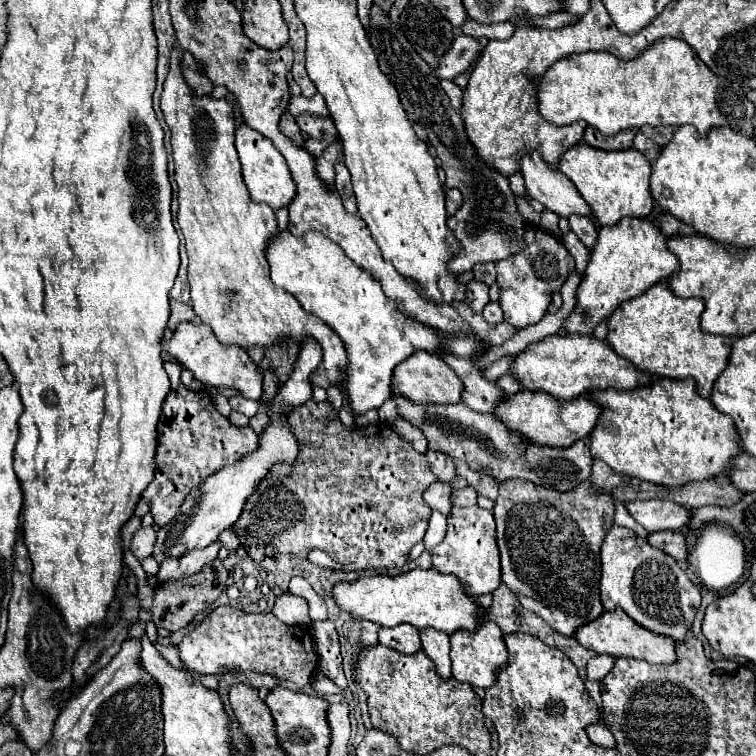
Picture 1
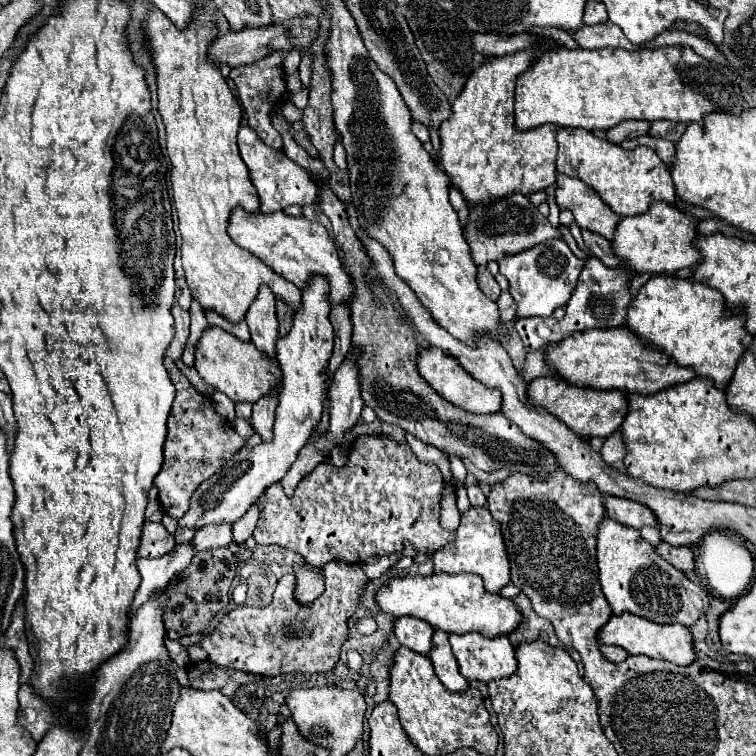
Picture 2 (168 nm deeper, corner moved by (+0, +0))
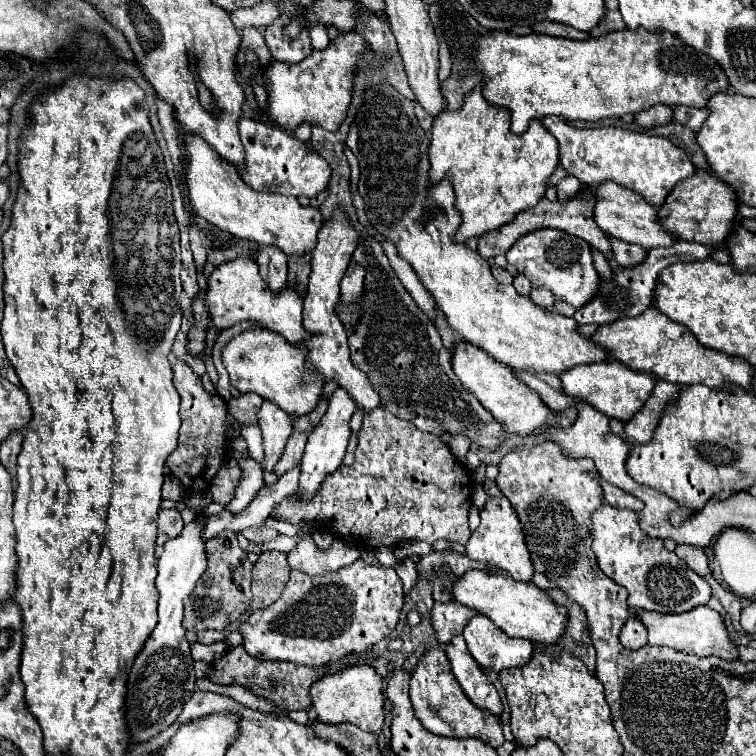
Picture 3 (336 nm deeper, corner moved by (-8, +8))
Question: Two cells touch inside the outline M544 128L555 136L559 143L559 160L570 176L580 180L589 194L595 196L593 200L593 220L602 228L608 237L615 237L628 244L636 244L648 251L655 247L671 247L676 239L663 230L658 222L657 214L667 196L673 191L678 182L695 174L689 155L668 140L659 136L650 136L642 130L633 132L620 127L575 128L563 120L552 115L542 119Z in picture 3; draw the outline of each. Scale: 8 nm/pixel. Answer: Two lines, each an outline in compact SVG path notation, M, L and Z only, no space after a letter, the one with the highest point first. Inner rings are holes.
M555 115L545 116L542 121L544 128L558 140L561 167L580 180L583 186L613 181L638 193L651 206L661 208L673 187L697 170L689 155L665 137L613 126L575 128Z
M605 181L597 185L584 185L583 187L587 193L595 196L595 200L593 200L593 220L608 237L615 237L628 244L636 244L646 251L650 248L671 247L672 244L675 244L676 239L665 232L658 222L657 214L660 208L648 204L638 193L613 181Z

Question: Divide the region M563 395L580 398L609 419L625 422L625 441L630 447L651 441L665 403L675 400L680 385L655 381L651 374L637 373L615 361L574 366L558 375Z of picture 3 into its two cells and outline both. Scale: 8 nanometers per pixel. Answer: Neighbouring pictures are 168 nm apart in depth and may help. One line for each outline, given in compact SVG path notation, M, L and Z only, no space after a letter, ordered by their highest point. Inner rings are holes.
M608 360L574 366L571 370L559 374L558 377L563 395L580 398L604 416L609 419L617 418L620 422L628 422L630 418L636 416L656 386L656 381L651 374L637 373L619 362Z
M656 381L656 386L643 408L639 409L636 416L625 422L625 441L630 447L651 441L665 403L675 400L679 391L680 385Z

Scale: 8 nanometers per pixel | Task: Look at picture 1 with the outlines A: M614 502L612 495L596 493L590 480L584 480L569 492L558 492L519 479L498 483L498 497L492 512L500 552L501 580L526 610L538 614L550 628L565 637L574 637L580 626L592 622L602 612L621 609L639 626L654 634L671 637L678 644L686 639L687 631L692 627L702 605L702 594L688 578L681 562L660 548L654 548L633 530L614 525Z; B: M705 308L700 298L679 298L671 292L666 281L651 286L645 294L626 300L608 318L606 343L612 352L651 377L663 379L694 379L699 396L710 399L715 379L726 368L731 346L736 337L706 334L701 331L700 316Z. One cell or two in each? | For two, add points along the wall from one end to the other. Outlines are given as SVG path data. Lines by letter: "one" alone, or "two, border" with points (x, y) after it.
A: two, border (614, 525), (606, 532), (599, 548), (599, 599), (604, 610)
B: one

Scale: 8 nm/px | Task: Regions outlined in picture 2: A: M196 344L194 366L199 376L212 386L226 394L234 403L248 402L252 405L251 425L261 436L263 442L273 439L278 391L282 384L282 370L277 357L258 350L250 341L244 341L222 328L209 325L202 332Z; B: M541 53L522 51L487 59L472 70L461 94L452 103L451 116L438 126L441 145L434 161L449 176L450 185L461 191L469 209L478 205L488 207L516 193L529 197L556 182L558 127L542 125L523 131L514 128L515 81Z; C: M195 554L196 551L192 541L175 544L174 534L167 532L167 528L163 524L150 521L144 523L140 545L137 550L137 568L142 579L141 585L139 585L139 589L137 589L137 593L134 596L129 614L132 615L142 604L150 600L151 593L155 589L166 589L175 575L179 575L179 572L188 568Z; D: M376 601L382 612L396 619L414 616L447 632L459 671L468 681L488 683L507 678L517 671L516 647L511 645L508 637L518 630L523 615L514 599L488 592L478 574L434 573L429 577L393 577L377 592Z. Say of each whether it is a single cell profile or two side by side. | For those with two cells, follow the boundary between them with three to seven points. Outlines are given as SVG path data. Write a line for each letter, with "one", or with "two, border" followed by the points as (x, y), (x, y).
A: two, border (276, 392), (261, 397), (252, 405)
B: one
C: two, border (176, 544), (169, 551), (157, 557), (138, 558)
D: two, border (447, 634), (451, 632), (465, 633), (474, 630), (488, 637), (508, 636)

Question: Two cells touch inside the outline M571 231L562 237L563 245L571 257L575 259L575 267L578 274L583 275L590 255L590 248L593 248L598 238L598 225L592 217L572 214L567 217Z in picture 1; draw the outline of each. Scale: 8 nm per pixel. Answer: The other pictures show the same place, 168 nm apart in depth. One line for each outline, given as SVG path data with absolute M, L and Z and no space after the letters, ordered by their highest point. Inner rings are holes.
M572 214L572 216L567 217L567 220L569 220L571 227L570 232L574 232L584 246L589 249L593 248L598 238L598 225L594 223L592 217Z
M568 232L565 237L562 237L563 245L567 249L567 252L571 254L571 257L575 259L575 267L578 274L583 275L585 267L589 260L590 249L579 240L574 232Z

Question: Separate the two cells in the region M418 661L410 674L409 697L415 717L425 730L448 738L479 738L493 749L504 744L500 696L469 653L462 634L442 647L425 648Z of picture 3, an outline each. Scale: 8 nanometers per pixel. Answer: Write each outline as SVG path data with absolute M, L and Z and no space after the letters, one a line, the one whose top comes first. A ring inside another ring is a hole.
M463 635L453 636L443 649L450 662L451 672L468 700L471 700L475 707L502 716L504 707L497 689L487 680L484 669L481 669L469 653Z
M443 646L425 648L418 661L410 674L409 697L415 717L425 730L448 738L479 738L493 749L504 744L506 740L501 730L501 718L488 710L475 707L471 700L468 700L451 672Z

